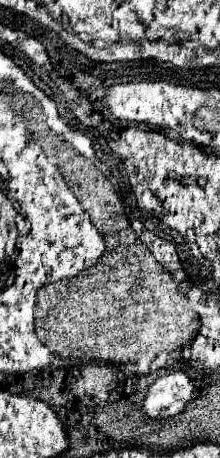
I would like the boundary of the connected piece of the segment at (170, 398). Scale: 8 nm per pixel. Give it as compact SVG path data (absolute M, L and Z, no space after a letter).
M169 372L159 376L147 390L143 412L151 414L151 418L165 418L175 416L187 404L193 394L193 384L187 374L183 372Z

